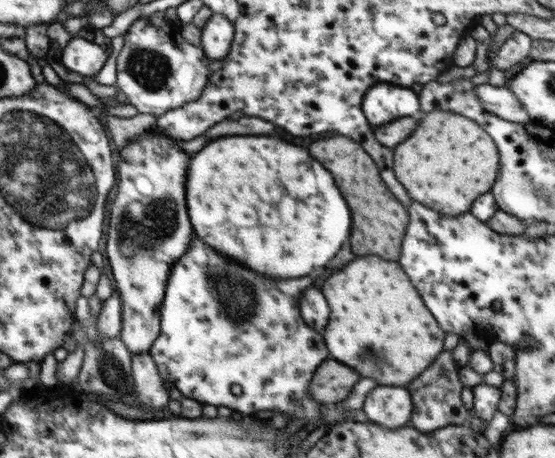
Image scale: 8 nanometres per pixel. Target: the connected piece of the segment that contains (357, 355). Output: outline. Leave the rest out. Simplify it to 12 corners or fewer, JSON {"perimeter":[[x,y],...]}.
{"perimeter":[[399,263],[333,273],[333,359],[403,387],[445,331]]}

